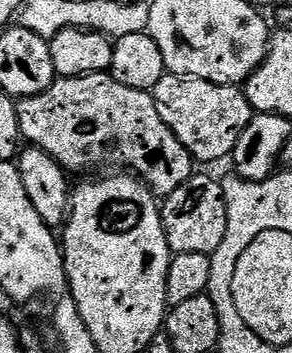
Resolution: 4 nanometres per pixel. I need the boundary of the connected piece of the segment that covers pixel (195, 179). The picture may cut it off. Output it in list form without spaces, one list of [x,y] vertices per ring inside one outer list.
[[[201,171],[194,172],[171,195],[164,198],[161,205],[161,222],[167,235],[170,254],[211,255],[223,243],[223,235],[227,235],[227,211],[225,202],[225,186],[220,180]]]

